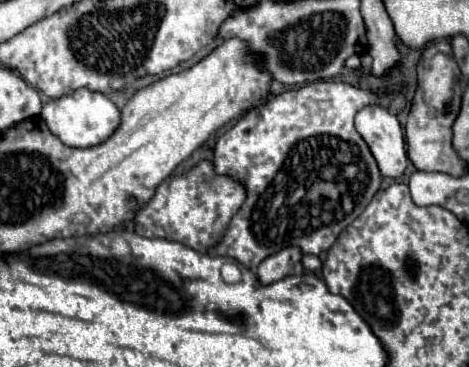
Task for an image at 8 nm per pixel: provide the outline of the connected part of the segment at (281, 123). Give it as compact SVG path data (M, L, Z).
M322 80L286 90L268 100L262 108L246 112L240 122L236 122L216 140L212 156L214 172L218 176L230 176L238 180L246 188L246 200L234 214L222 240L208 248L208 254L230 256L246 268L256 270L264 258L288 246L296 246L302 250L302 254L314 256L330 250L340 232L362 214L382 184L378 164L364 138L356 132L354 118L358 110L370 104L378 104L398 116L406 108L404 92L406 86L402 86L400 92L376 94L340 80Z

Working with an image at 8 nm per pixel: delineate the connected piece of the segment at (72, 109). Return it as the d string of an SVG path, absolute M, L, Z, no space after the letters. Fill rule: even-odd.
M86 88L74 90L68 96L46 102L40 116L44 118L44 122L48 122L50 132L58 136L66 146L72 146L72 148L98 146L106 142L120 126L120 110L114 106L114 102L110 102L100 92L92 92Z

